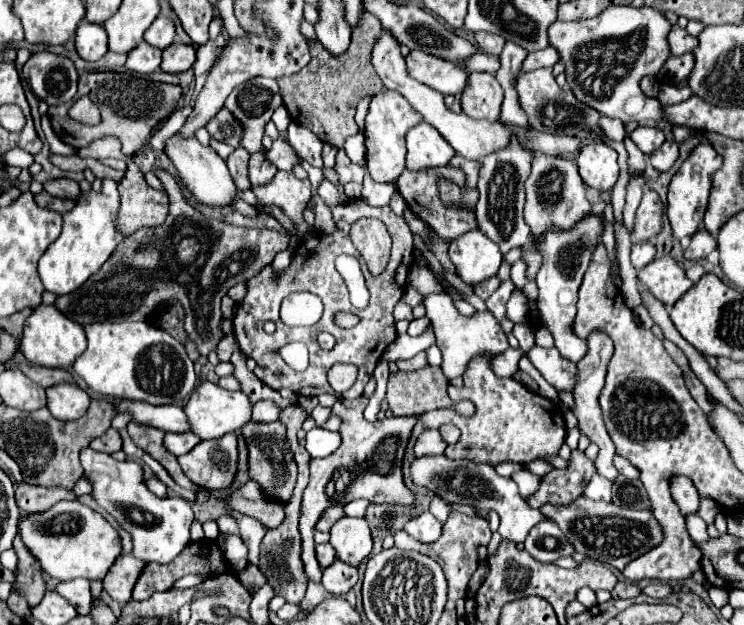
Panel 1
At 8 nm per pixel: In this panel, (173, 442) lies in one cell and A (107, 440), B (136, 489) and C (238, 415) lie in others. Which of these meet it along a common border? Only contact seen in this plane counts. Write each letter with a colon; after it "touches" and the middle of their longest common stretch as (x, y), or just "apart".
A: apart
B: apart
C: touches (197, 434)

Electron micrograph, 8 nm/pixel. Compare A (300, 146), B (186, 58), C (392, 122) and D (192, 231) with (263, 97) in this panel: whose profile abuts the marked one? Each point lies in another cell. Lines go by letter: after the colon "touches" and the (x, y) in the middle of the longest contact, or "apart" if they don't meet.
A: apart
B: apart
C: apart
D: apart

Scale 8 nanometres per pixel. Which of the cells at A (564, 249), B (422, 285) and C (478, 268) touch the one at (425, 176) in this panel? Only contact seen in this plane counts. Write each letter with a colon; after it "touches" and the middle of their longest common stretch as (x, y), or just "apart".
A: apart
B: apart
C: touches (467, 229)

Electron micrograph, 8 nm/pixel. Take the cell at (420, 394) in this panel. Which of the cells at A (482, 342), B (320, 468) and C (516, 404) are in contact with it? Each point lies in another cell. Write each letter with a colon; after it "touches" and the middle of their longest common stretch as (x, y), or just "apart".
A: touches (443, 374)
B: touches (406, 416)
C: touches (437, 408)

